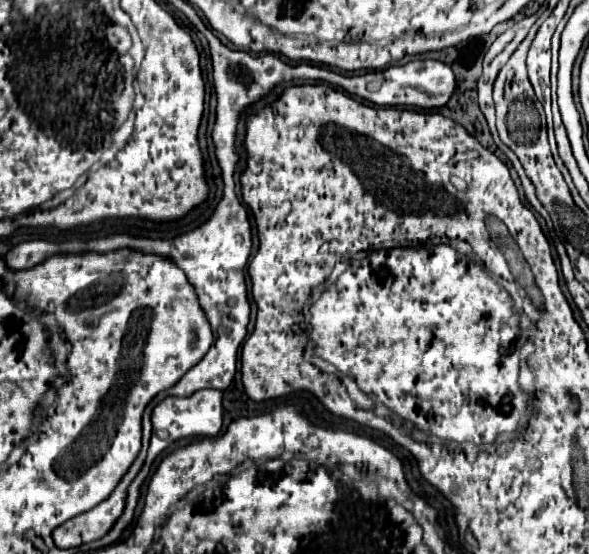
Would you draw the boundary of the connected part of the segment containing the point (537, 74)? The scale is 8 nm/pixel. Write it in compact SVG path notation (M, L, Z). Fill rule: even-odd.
M537 34L531 46L531 56L527 58L529 80L535 88L535 94L551 94L549 90L549 70L551 70L551 46L549 34Z

